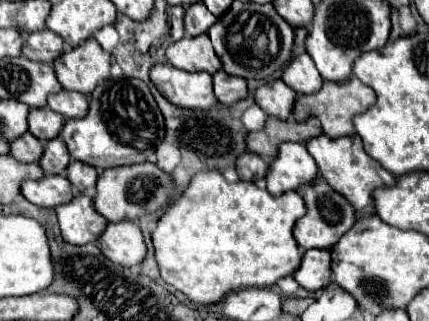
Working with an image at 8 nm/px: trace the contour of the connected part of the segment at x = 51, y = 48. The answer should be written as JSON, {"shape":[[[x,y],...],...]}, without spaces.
{"shape":[[[41,31],[33,35],[25,35],[23,55],[31,61],[39,63],[53,63],[57,57],[63,55],[63,39],[57,37],[53,31]]]}

